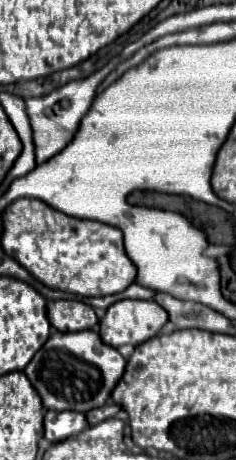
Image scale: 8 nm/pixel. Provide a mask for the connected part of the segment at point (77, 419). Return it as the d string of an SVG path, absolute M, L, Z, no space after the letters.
M47 411L45 413L45 439L51 443L63 441L81 433L87 427L85 413L77 411Z

